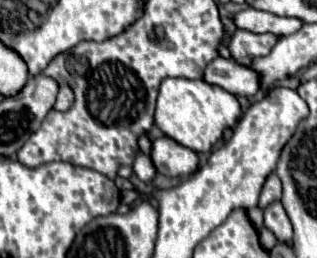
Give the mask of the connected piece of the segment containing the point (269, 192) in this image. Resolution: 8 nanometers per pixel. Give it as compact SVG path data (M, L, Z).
M272 172L272 174L266 178L264 186L262 186L262 194L260 194L258 206L260 206L260 208L266 208L270 202L280 200L280 198L282 198L282 182L278 180L276 172Z

